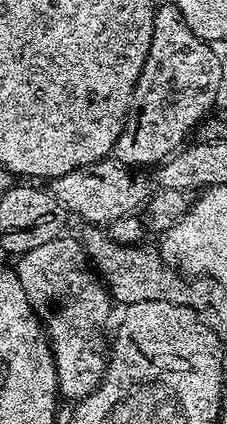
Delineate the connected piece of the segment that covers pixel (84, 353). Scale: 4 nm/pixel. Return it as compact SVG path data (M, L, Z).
M59 236L32 248L32 252L21 255L16 262L16 273L34 313L44 323L50 339L50 351L54 354L54 363L58 373L58 392L63 399L81 400L88 397L102 382L102 373L108 361L108 338L102 329L106 326L106 317L110 314L112 299L103 283L96 277L95 271L88 265L86 251L77 237Z

